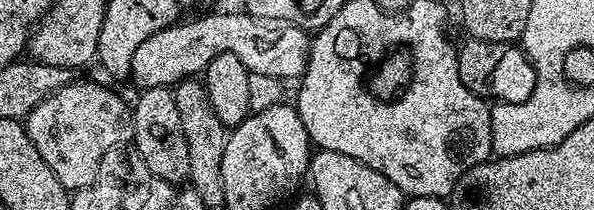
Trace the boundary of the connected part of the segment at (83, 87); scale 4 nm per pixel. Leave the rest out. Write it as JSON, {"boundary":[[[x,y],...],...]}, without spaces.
{"boundary":[[[81,78],[43,98],[43,102],[24,117],[23,123],[39,158],[51,166],[55,178],[70,190],[91,186],[103,154],[112,148],[128,145],[133,138],[131,108],[128,103],[125,105],[124,98],[93,80]]]}

